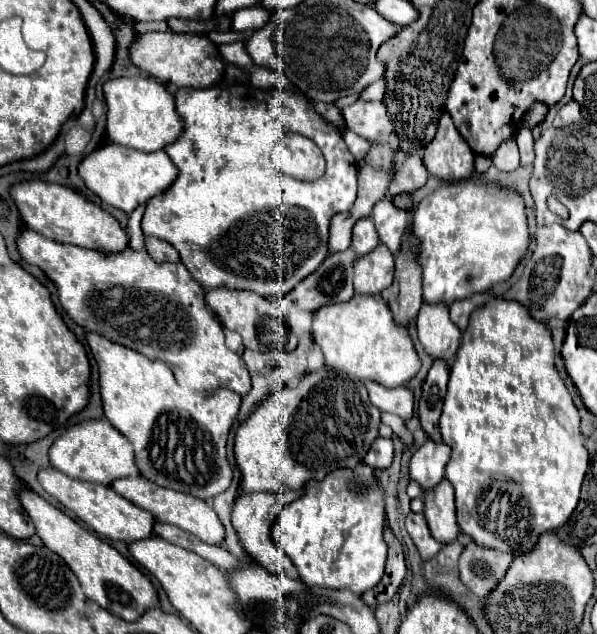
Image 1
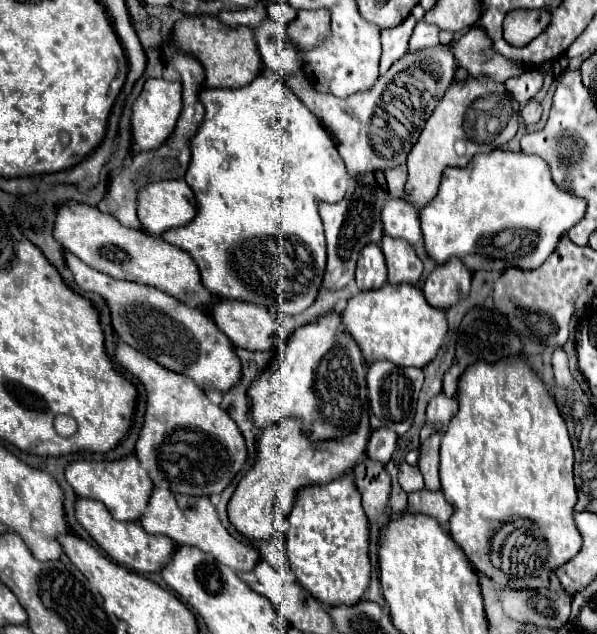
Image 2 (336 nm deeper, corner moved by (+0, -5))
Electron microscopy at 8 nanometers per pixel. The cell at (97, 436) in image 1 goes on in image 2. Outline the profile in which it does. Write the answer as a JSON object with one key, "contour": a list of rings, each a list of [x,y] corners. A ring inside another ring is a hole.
{"contour":[[[126,455],[116,461],[92,461],[92,459],[72,461],[66,467],[66,479],[74,487],[78,497],[92,497],[96,501],[102,501],[116,521],[128,519],[138,521],[152,493],[152,481],[148,477],[148,471],[140,467],[134,455]]]}

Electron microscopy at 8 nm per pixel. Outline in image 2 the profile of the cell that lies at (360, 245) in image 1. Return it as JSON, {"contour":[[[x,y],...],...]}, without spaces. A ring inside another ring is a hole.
{"contour":[[[370,243],[360,251],[356,283],[360,291],[380,289],[386,283],[386,263],[384,263],[384,253],[380,245]]]}

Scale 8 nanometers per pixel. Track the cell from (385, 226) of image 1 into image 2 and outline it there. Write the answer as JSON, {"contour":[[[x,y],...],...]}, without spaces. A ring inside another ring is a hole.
{"contour":[[[390,199],[384,209],[382,209],[382,225],[384,225],[384,235],[404,239],[410,245],[414,245],[422,235],[418,235],[420,225],[418,225],[418,213],[416,209],[408,207],[400,199]]]}

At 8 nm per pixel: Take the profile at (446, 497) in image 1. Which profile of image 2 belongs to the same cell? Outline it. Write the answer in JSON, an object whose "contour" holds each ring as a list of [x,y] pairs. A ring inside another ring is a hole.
{"contour":[[[430,435],[420,447],[420,473],[428,491],[440,491],[440,435]]]}

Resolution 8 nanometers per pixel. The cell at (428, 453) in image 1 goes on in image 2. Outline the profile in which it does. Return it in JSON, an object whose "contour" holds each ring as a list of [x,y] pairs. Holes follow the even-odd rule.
{"contour":[[[440,393],[434,399],[430,399],[426,407],[426,421],[436,425],[436,433],[444,433],[456,411],[458,411],[456,399],[448,399],[444,397],[444,393]]]}

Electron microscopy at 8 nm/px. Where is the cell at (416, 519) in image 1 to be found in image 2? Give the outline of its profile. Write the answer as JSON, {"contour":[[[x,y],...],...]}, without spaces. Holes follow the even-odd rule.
{"contour":[[[422,489],[408,495],[408,513],[428,515],[436,519],[442,527],[446,527],[452,515],[452,507],[446,503],[442,493],[428,493],[428,489]]]}

